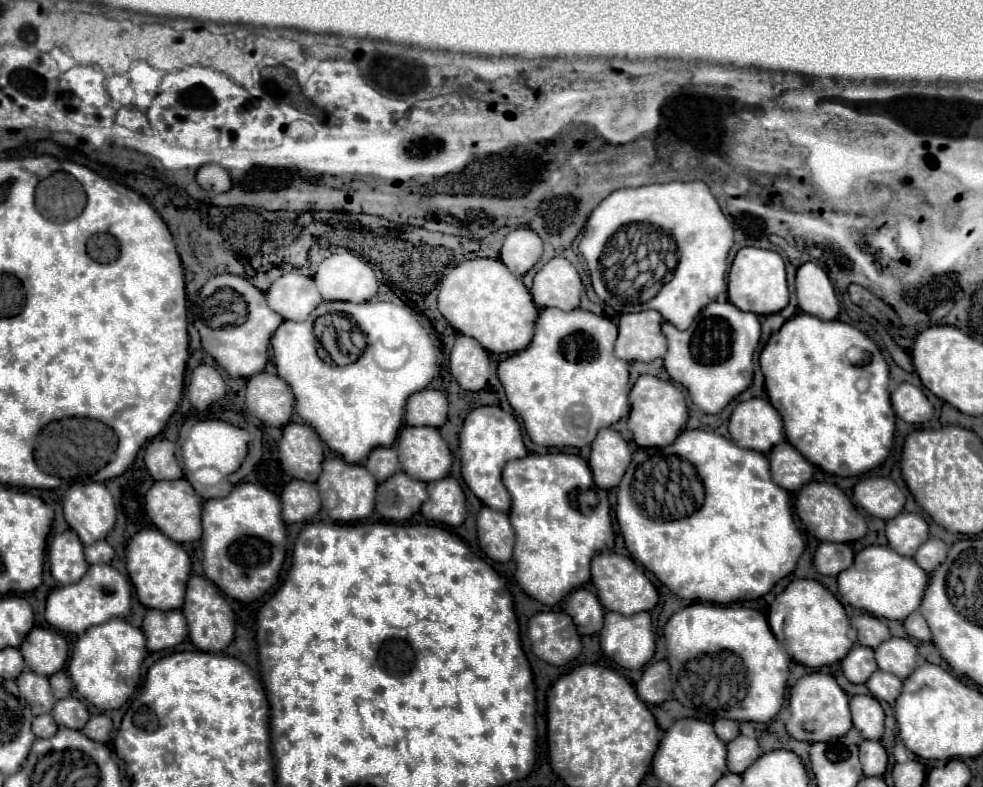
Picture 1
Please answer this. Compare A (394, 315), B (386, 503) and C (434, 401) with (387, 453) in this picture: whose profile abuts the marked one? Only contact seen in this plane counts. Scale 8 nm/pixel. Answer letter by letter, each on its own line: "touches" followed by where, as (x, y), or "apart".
A: touches (375, 448)
B: touches (390, 477)
C: apart

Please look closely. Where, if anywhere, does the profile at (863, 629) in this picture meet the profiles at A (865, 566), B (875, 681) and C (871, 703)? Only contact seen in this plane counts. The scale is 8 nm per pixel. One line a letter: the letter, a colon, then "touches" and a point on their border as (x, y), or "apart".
A: touches (873, 615)
B: apart
C: apart

